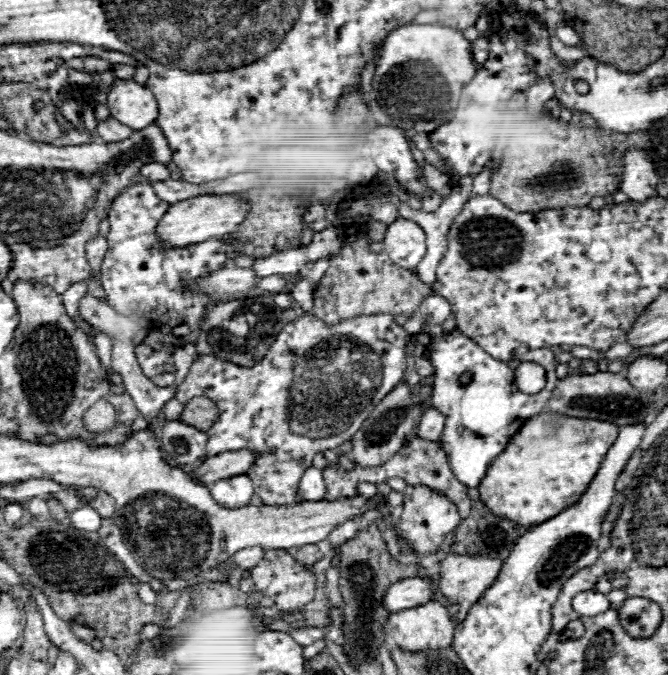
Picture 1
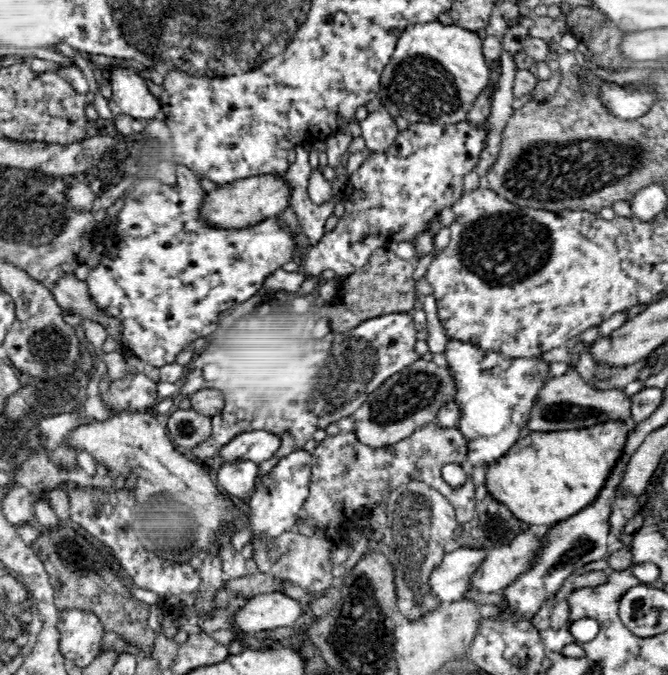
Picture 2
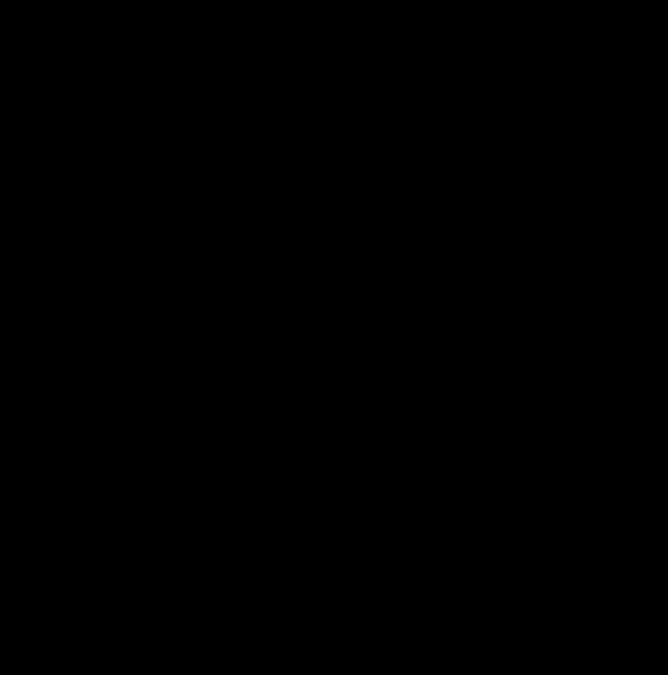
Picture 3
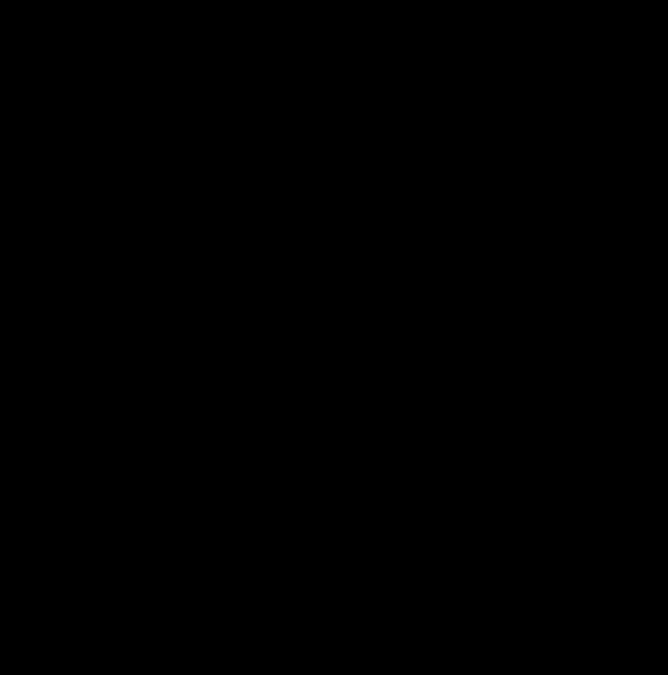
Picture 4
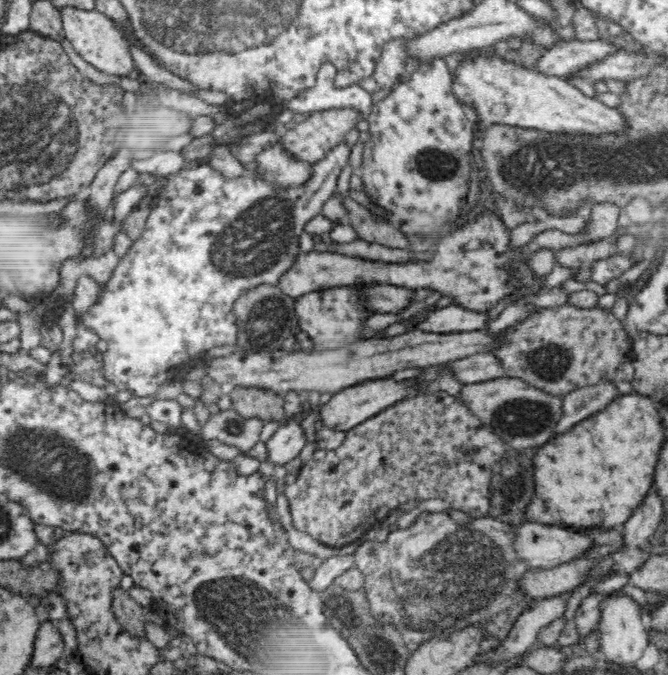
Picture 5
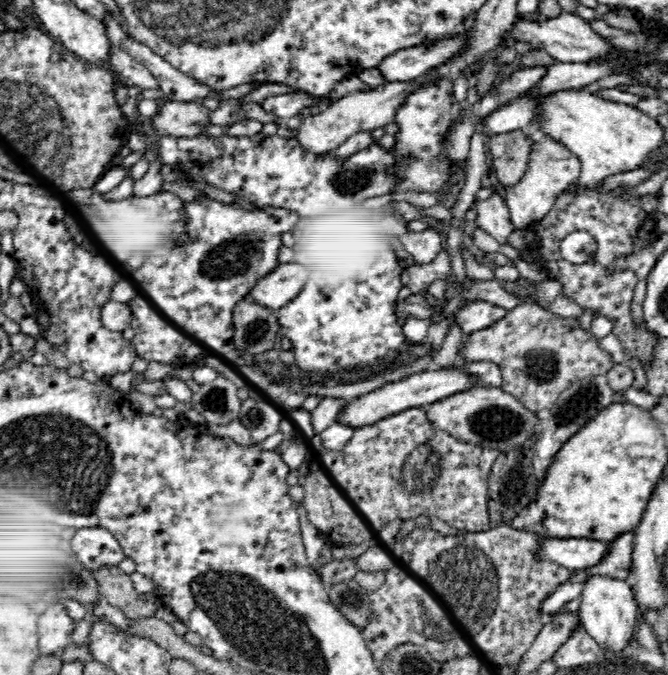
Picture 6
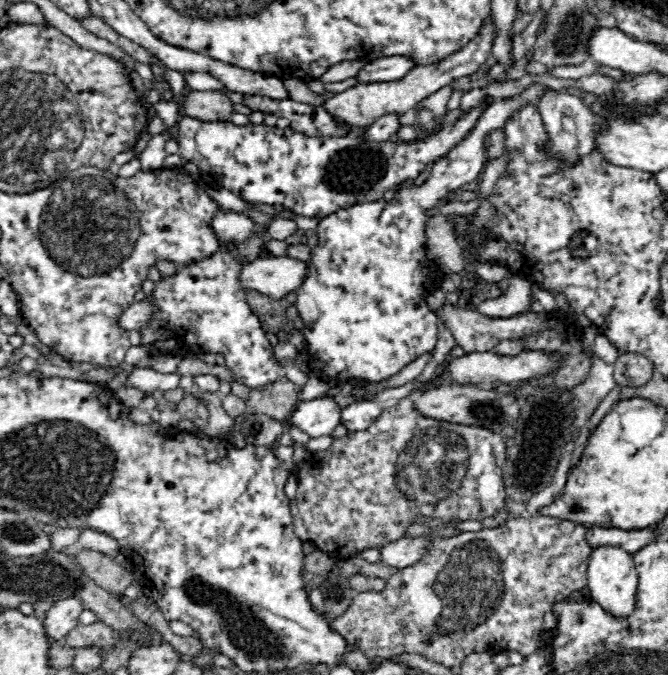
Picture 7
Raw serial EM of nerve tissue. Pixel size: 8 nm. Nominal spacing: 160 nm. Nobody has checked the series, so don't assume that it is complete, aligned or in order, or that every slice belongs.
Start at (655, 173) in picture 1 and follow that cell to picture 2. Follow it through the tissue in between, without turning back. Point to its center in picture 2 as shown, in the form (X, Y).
(652, 198)

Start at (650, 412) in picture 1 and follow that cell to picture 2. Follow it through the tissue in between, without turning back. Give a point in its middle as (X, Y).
(568, 403)

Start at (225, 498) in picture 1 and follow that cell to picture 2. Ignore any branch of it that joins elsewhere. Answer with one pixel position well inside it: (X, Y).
(239, 480)

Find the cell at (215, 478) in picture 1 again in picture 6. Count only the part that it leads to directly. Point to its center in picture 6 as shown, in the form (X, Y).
(419, 390)

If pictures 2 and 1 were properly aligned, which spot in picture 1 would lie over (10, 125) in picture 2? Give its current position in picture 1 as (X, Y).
(4, 127)

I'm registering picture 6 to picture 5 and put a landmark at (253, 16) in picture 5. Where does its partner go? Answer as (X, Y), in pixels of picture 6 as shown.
(245, 25)

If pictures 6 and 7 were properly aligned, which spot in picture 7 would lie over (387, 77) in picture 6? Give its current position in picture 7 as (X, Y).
(391, 74)

